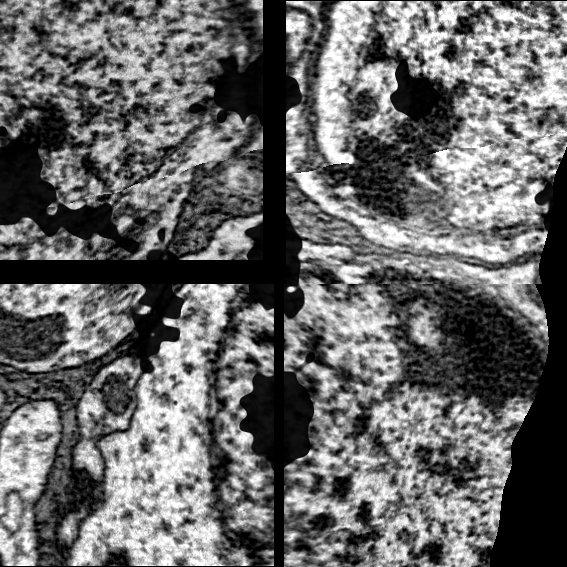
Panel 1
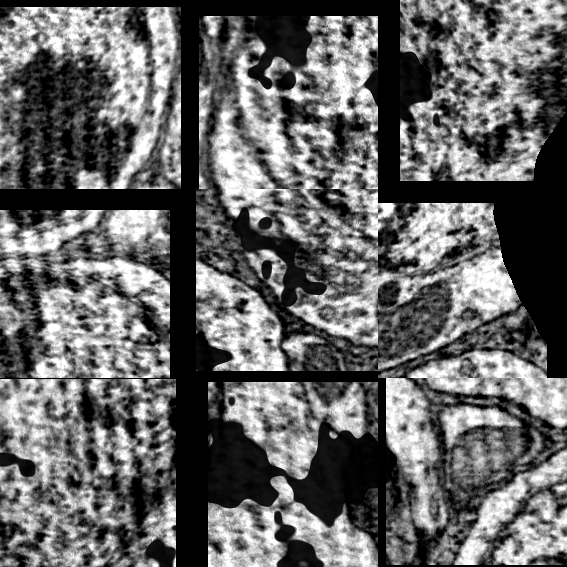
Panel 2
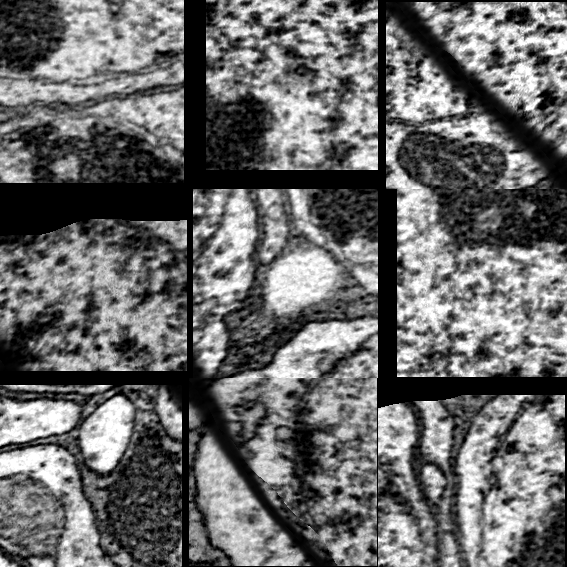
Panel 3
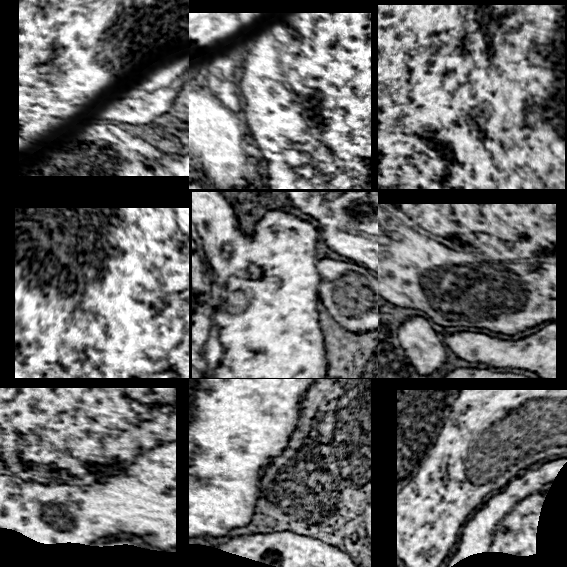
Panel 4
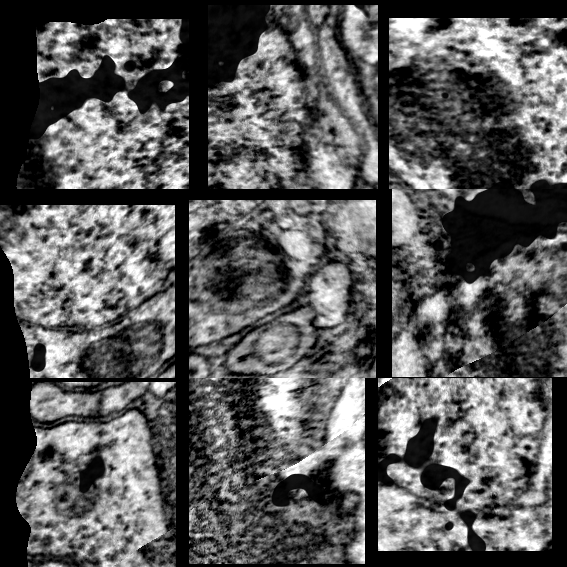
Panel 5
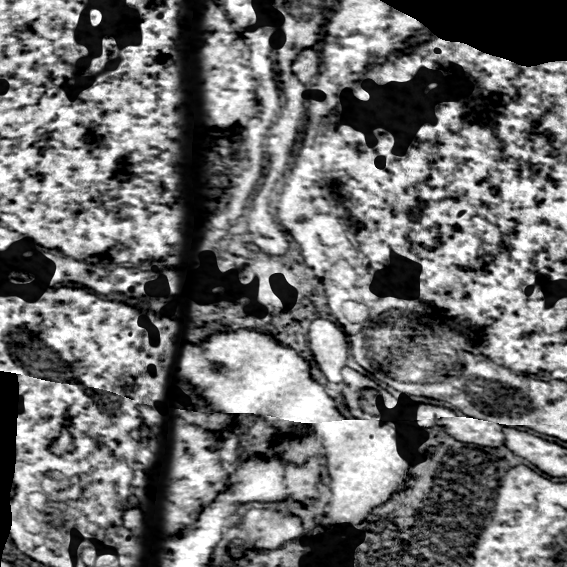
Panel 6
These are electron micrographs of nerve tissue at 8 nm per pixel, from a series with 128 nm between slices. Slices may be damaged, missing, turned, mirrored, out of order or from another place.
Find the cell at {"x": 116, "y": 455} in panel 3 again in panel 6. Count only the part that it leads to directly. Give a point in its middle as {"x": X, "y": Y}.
{"x": 476, "y": 427}

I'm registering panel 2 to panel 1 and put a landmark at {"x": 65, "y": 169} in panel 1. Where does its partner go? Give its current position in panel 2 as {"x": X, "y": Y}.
{"x": 430, "y": 173}

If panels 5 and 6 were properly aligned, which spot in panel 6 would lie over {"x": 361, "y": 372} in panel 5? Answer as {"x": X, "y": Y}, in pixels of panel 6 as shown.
{"x": 329, "y": 437}

